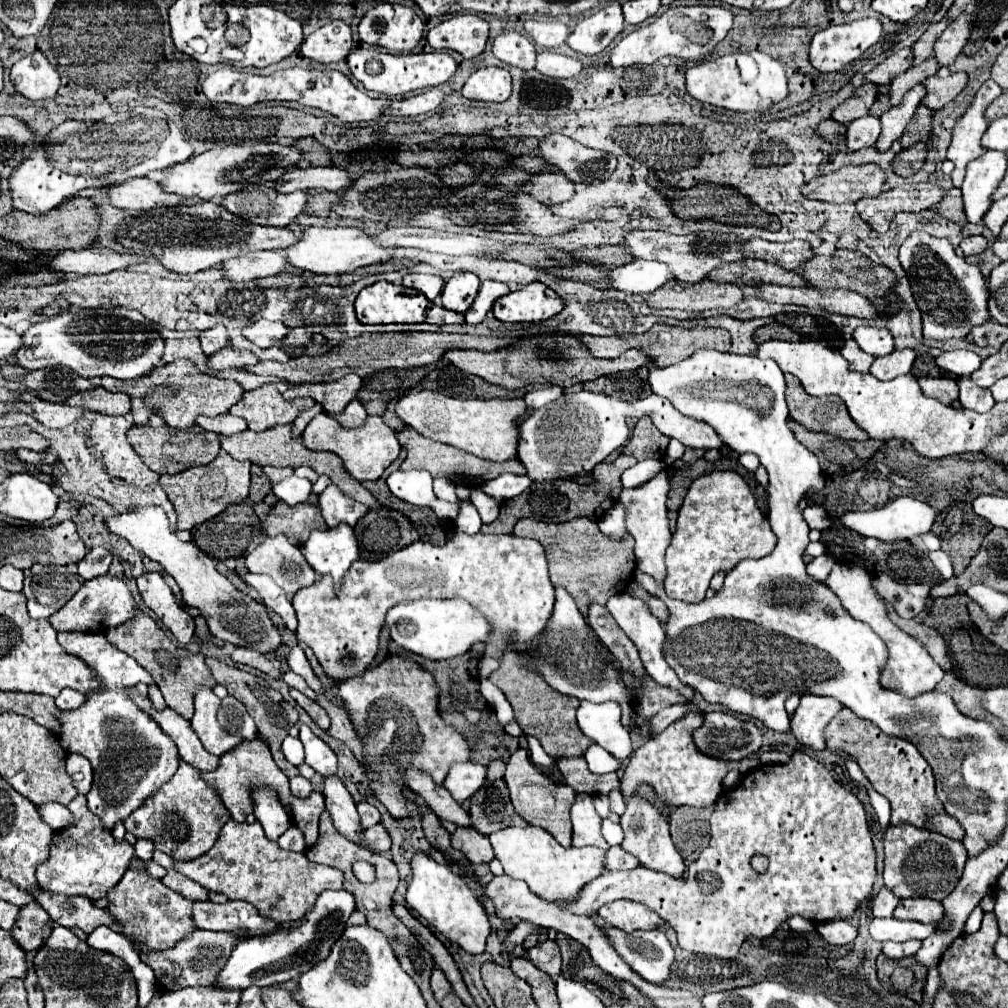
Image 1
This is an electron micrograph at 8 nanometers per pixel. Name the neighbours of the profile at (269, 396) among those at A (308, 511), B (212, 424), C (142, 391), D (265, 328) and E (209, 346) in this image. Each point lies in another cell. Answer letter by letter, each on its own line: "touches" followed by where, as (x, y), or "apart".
A: apart
B: touches (241, 418)
C: touches (238, 400)
D: apart
E: apart

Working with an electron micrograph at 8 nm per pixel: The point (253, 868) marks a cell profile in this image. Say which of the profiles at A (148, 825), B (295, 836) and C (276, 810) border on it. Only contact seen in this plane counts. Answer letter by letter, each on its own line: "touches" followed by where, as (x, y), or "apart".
A: touches (208, 850)
B: touches (288, 849)
C: touches (264, 832)

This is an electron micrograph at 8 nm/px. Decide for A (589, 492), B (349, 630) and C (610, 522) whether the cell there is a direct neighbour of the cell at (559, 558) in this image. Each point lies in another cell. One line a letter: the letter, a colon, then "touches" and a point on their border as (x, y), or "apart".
A: touches (552, 522)
B: touches (544, 554)
C: touches (609, 535)

